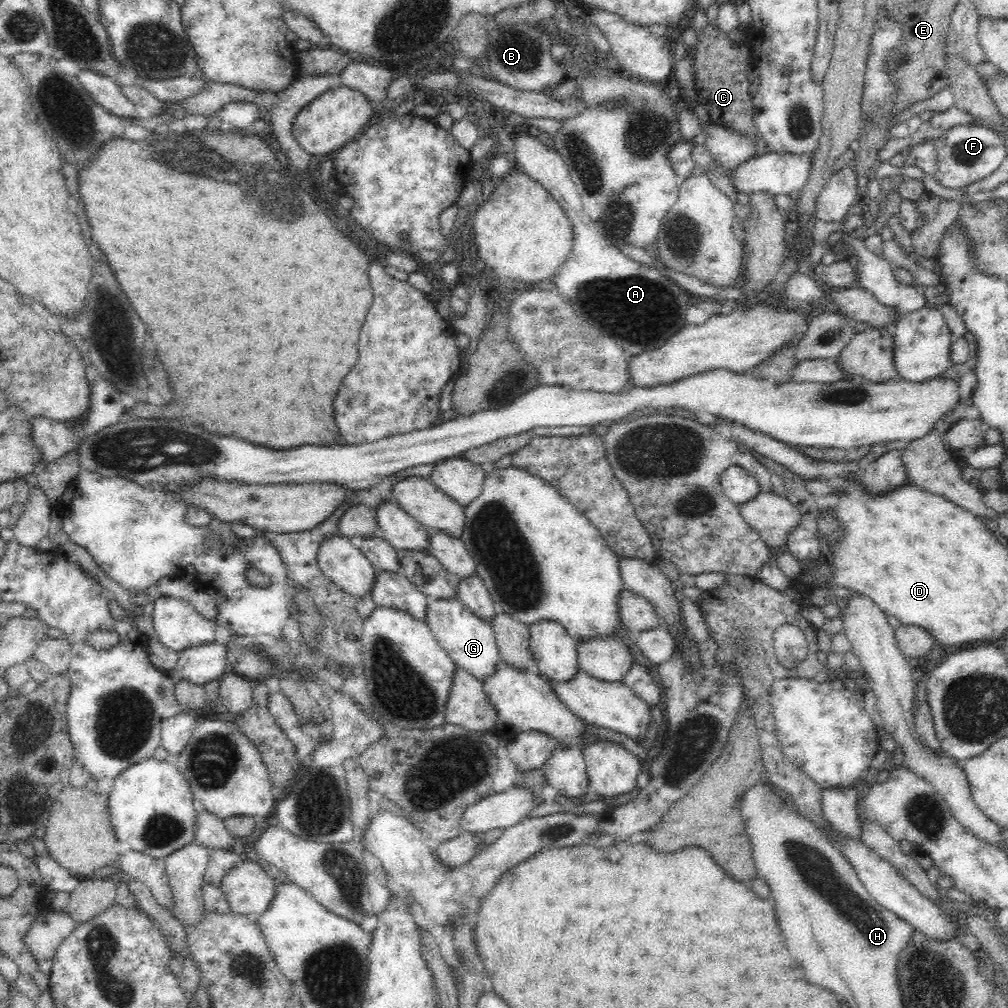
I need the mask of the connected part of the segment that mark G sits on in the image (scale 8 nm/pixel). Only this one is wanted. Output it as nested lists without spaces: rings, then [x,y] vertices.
[[[457,591],[455,595],[448,598],[430,596],[425,611],[424,622],[430,627],[430,631],[456,666],[467,670],[478,681],[485,680],[493,674],[500,657],[495,632],[490,621],[487,622],[476,616],[459,599]]]

